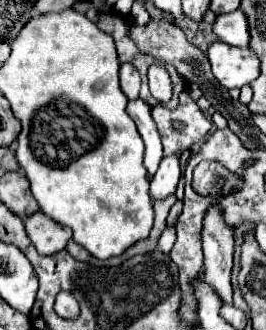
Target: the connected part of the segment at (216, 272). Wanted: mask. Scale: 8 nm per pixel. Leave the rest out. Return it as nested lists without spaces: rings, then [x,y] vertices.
[[[210,208],[202,230],[204,244],[204,282],[218,294],[224,304],[232,304],[232,266],[234,234],[224,224],[220,210]]]

